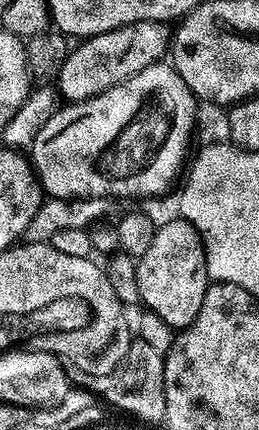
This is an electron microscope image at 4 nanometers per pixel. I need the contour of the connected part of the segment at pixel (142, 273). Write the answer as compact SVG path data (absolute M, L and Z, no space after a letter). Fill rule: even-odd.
M175 219L161 224L154 235L154 243L146 250L146 255L138 258L136 263L136 282L140 292L140 300L145 309L154 311L174 331L185 329L192 324L198 315L198 307L202 307L202 299L206 295L210 278L204 262L204 245L200 241L200 233L188 221Z

